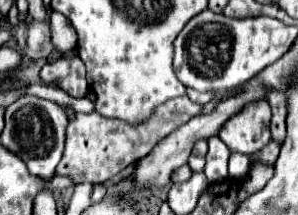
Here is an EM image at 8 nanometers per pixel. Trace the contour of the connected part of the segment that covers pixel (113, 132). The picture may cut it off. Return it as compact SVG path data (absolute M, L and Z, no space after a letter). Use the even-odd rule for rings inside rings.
M186 95L184 97L174 97L156 107L146 119L146 123L130 125L122 123L122 119L106 119L98 113L76 113L74 119L68 123L66 131L66 149L60 165L56 167L56 175L66 175L72 177L76 183L104 183L116 173L120 173L124 167L130 163L142 159L148 155L170 131L176 131L184 123L188 123L194 115L202 111L202 105L192 103Z

